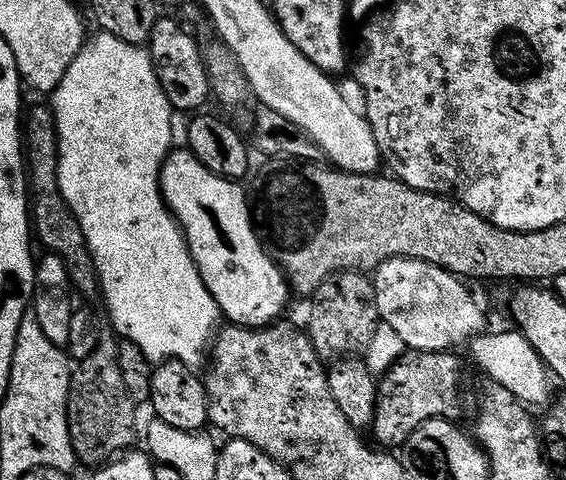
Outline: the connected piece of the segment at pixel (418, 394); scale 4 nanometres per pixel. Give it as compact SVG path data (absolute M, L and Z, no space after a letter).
M405 350L403 355L388 366L388 370L379 376L376 385L376 411L372 415L370 432L380 443L393 449L399 448L428 419L459 420L460 410L464 407L464 395L460 392L460 382L464 379L464 367L460 359L451 350L419 351Z

